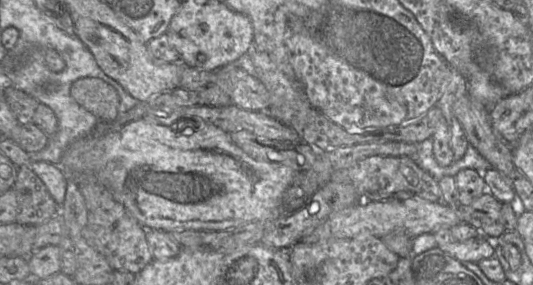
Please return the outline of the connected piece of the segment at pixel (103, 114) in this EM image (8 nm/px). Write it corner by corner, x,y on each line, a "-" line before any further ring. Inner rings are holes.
99,78
77,79
71,85
70,94
100,122
113,122
118,117
119,96
111,85

